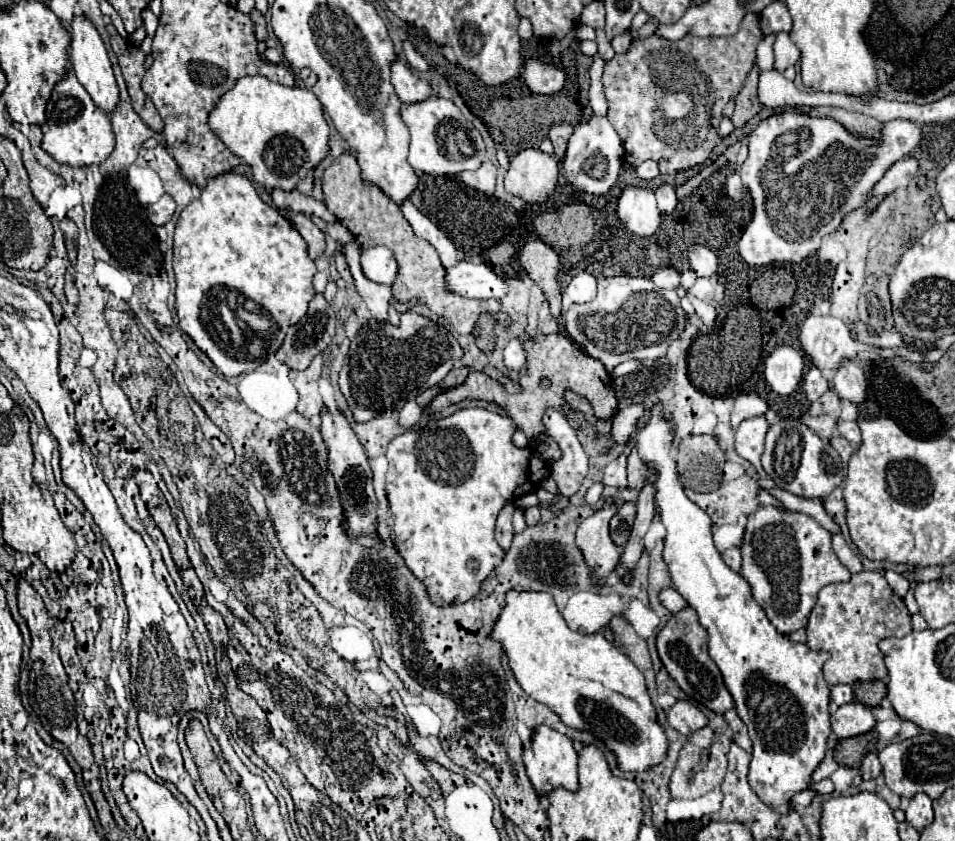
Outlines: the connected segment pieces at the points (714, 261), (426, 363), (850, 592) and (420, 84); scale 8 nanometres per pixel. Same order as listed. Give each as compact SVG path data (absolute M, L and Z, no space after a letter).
M695 246L689 250L689 262L691 262L691 268L695 270L697 276L713 276L717 274L717 266L719 266L719 258L713 250L705 248L705 246Z
M405 312L401 314L399 328L371 320L359 330L349 348L349 356L339 374L339 388L355 420L367 422L381 412L399 410L405 402L415 400L427 388L439 384L459 358L463 358L463 350L453 334L425 316Z
M857 572L849 582L829 584L819 590L819 600L811 610L805 630L809 648L821 648L831 654L823 666L825 680L829 684L853 684L887 676L879 642L883 638L909 634L911 614L879 572Z
M401 58L393 62L393 86L403 104L417 104L435 96L433 86L427 80L421 80Z

